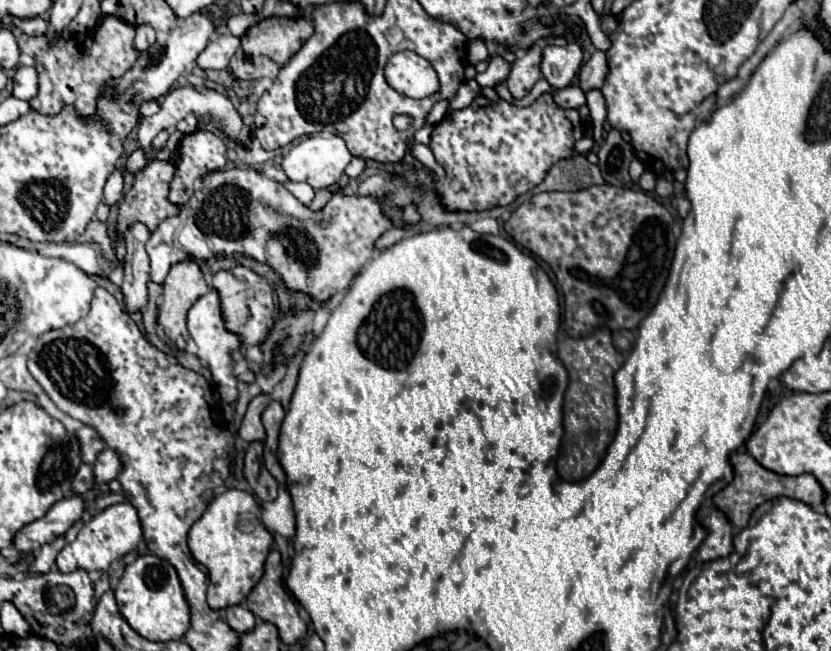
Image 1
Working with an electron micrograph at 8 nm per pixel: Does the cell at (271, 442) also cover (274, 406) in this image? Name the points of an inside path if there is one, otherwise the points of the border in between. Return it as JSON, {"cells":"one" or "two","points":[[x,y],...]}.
{"cells":"one","points":[[270,424]]}

